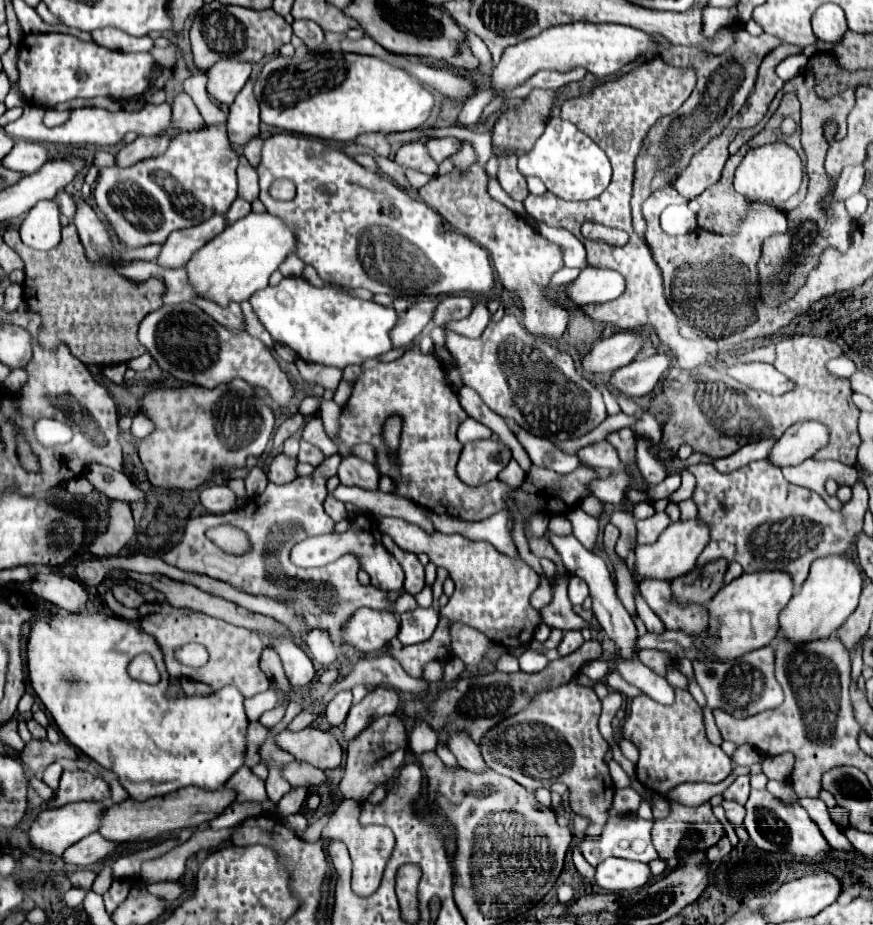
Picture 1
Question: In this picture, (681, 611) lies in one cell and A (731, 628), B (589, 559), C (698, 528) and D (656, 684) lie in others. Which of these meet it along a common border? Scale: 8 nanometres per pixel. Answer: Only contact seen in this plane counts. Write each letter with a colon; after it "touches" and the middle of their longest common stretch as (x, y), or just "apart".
A: touches (708, 622)
B: apart
C: touches (655, 577)
D: apart

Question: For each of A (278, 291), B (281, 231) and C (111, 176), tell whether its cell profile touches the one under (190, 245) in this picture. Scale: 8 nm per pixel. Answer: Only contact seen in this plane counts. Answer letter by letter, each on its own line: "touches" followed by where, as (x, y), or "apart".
A: apart
B: touches (205, 244)
C: touches (192, 225)

